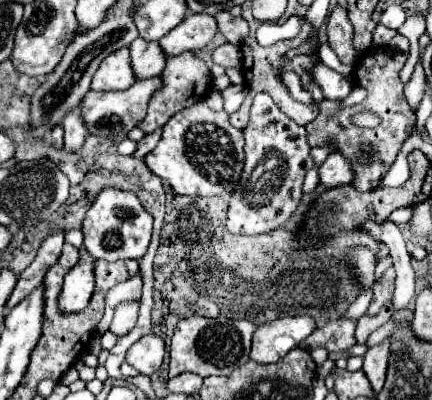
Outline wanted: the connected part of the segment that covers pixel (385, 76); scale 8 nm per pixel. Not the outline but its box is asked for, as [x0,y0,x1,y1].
[306,47,416,191]

